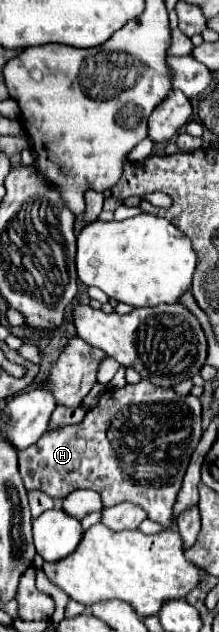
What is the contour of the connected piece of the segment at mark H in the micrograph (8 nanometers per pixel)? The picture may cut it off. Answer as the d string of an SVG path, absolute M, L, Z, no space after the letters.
M149 381L125 385L121 389L107 389L99 405L89 411L81 425L69 431L45 431L45 435L29 449L17 455L19 473L27 491L39 489L53 499L63 499L75 489L93 489L101 495L103 507L113 507L123 501L143 507L151 521L173 529L173 505L183 483L191 453L201 439L201 403L193 395L177 395L173 389L155 387Z

